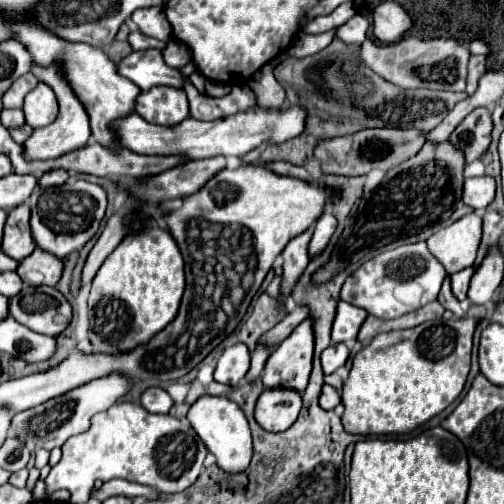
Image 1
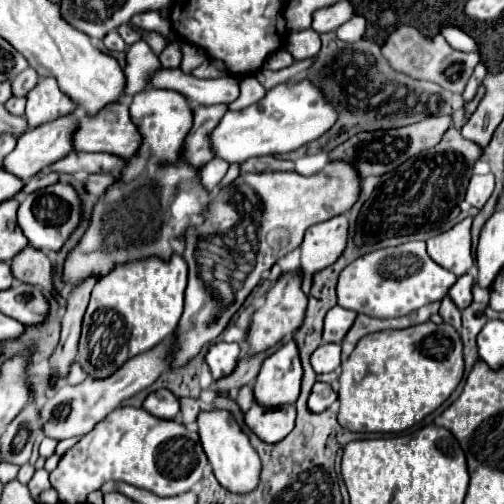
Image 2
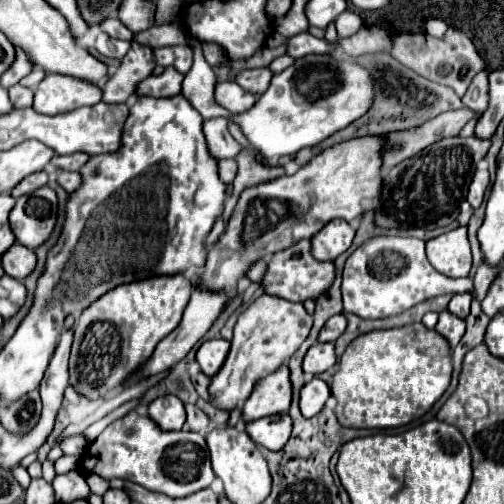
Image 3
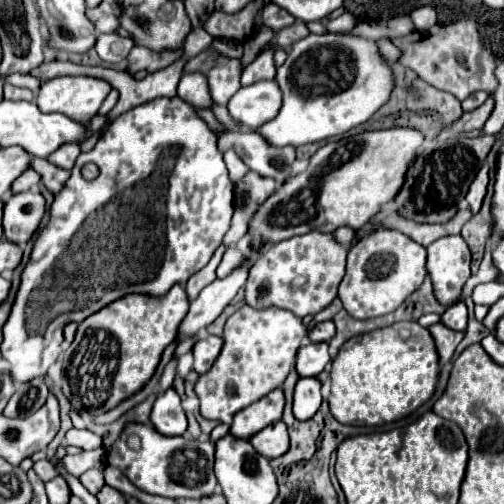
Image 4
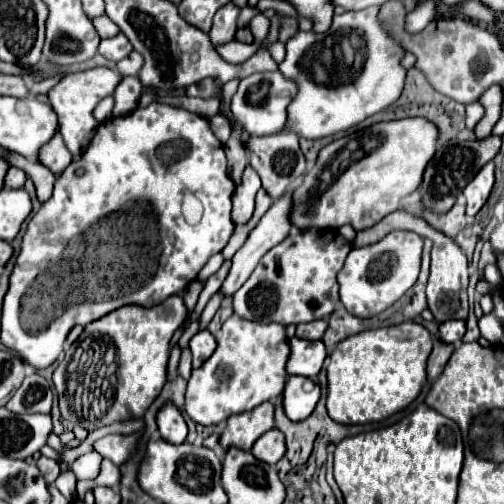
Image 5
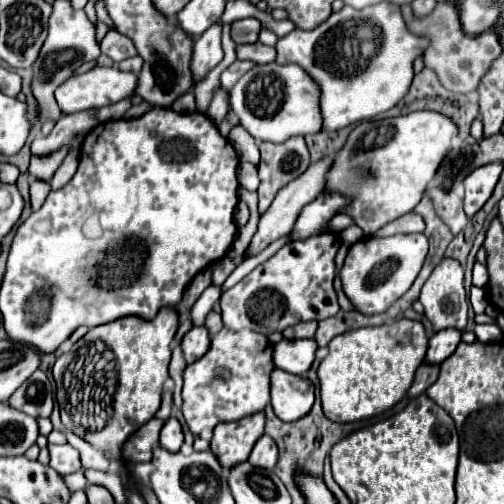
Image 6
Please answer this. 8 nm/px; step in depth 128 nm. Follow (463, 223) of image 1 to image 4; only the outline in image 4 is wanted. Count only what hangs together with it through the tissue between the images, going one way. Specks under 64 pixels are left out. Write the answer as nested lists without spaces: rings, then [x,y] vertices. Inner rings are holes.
[[[444,236],[428,246],[428,274],[436,300],[444,306],[460,302],[462,288],[470,278],[470,250],[464,238]]]

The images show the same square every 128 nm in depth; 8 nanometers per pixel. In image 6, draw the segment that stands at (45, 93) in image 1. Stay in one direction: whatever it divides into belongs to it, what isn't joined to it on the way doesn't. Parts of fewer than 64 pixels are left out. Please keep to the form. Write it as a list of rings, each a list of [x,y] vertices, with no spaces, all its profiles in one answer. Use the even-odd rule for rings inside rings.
[[[96,66],[86,74],[76,74],[70,80],[66,80],[58,90],[56,90],[56,100],[62,108],[64,114],[68,112],[78,112],[78,110],[92,110],[92,108],[102,108],[108,104],[116,104],[120,100],[132,98],[138,86],[138,78],[132,72],[122,72],[116,66],[112,68],[102,68]]]

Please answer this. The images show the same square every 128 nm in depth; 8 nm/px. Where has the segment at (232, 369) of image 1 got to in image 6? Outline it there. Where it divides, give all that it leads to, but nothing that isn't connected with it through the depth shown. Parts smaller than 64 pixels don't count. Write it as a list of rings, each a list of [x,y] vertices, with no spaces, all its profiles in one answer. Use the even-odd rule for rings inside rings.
[[[194,326],[190,332],[184,334],[180,346],[182,346],[182,352],[184,352],[184,360],[188,364],[192,364],[200,356],[204,356],[204,352],[210,348],[208,330],[204,326]]]

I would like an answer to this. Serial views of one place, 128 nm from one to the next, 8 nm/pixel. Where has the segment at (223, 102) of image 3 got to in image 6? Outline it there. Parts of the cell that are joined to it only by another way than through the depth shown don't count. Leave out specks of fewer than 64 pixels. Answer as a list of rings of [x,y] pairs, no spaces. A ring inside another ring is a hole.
[[[260,64],[250,68],[230,90],[230,108],[240,116],[242,126],[252,134],[254,140],[264,142],[286,142],[292,136],[308,136],[322,130],[322,116],[320,116],[320,86],[304,72],[304,68],[296,64]]]

